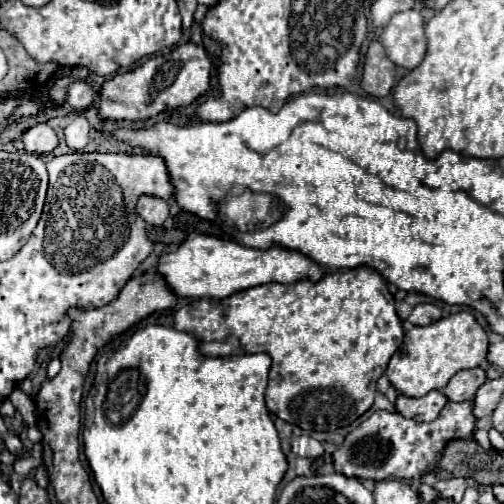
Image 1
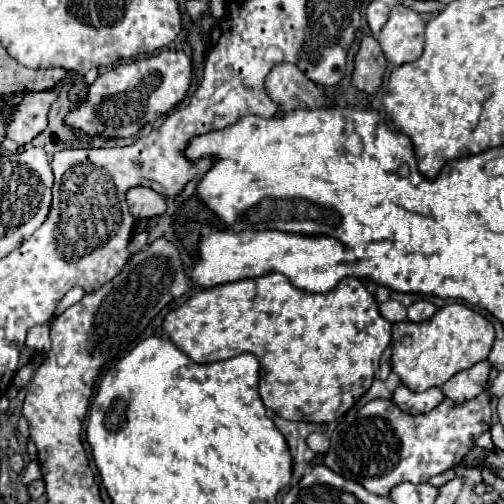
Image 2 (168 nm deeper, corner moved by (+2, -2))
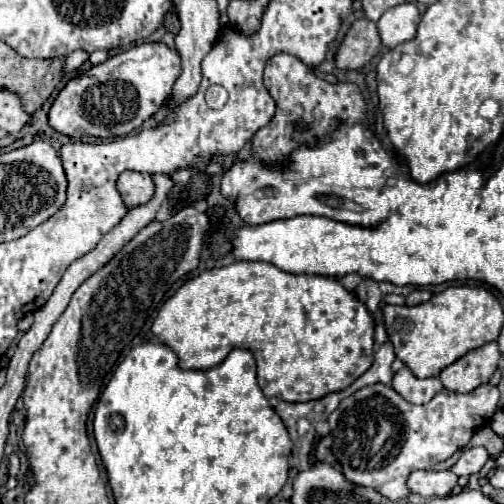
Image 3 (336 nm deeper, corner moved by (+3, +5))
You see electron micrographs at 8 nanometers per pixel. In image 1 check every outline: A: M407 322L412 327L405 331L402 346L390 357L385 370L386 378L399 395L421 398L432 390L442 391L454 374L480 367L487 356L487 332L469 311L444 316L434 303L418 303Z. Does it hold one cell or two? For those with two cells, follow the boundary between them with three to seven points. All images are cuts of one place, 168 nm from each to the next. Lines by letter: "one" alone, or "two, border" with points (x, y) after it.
A: two, border (444, 316), (426, 325), (412, 326)

